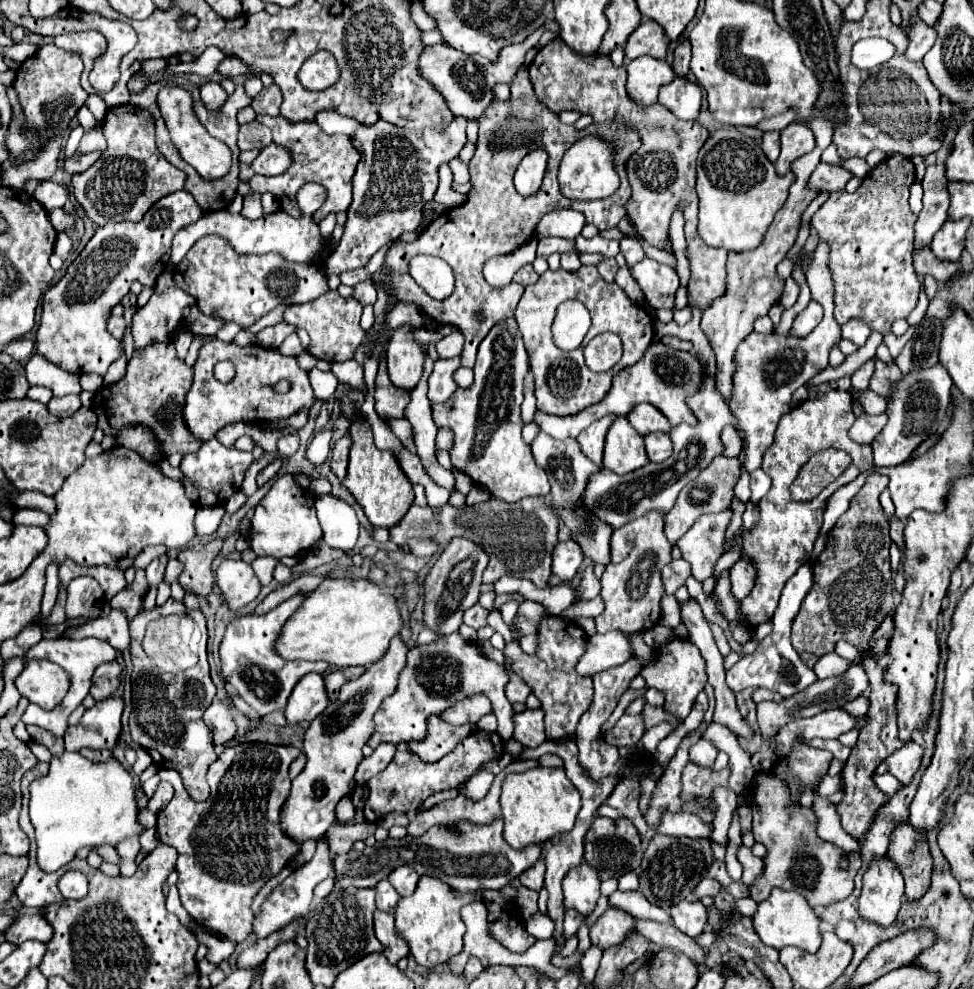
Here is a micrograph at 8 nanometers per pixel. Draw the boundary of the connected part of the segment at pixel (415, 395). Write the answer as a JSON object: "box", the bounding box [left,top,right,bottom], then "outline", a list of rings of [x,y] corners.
{"box":[405,344,454,488],"outline":[[[421,344],[426,358],[420,382],[411,392],[411,401],[405,410],[405,417],[411,423],[417,455],[420,457],[428,476],[442,488],[454,488],[454,476],[442,468],[435,456],[435,438],[437,427],[431,415],[431,406],[427,398],[428,378],[433,370],[434,361],[428,353],[428,345]]]}

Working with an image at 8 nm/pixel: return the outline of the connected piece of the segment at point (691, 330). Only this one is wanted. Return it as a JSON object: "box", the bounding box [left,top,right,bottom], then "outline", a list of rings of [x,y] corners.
{"box":[654,304,718,392],"outline":[[[688,304],[688,306],[690,306],[690,310],[692,310],[692,318],[690,318],[688,324],[676,326],[676,324],[664,324],[664,322],[656,320],[656,322],[654,322],[654,332],[656,332],[658,338],[662,338],[662,336],[668,334],[668,336],[678,336],[678,338],[682,338],[682,340],[690,340],[690,342],[694,344],[696,352],[708,362],[708,372],[712,374],[715,388],[718,392],[716,386],[716,368],[714,368],[714,352],[712,352],[712,348],[710,348],[710,344],[708,344],[708,340],[706,340],[706,334],[704,334],[702,328],[700,328],[702,308],[698,308],[698,306],[694,306],[694,304]]]}

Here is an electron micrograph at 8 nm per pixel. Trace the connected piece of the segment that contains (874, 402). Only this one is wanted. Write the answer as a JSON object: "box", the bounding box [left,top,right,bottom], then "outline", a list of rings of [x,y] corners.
{"box":[860,390,886,416],"outline":[[[868,390],[866,394],[860,396],[860,404],[862,404],[864,412],[870,414],[870,416],[876,416],[876,414],[884,414],[886,412],[886,400],[882,400],[882,396],[878,396],[872,390]]]}

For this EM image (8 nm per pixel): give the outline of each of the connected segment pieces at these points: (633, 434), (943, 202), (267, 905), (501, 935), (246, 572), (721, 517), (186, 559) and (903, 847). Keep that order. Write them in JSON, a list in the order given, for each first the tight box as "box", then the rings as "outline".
[{"box":[604,418,648,474],"outline":[[[626,418],[614,420],[606,436],[604,468],[610,468],[616,474],[628,474],[642,468],[646,462],[648,456],[642,436],[630,426]]]},{"box":[916,164,948,246],"outline":[[[944,164],[926,166],[926,174],[922,178],[924,198],[922,210],[916,222],[916,246],[926,246],[932,242],[932,236],[940,230],[940,226],[948,218],[948,192],[946,192],[946,176]]]},{"box":[252,840,332,940],"outline":[[[317,840],[317,848],[310,862],[306,862],[304,866],[300,866],[298,870],[294,870],[294,874],[290,874],[282,884],[278,884],[268,898],[262,902],[260,906],[260,914],[254,916],[254,924],[252,924],[252,932],[258,940],[266,938],[272,932],[282,930],[284,926],[288,926],[294,920],[306,918],[310,914],[310,904],[312,904],[312,892],[314,888],[320,884],[332,872],[332,865],[329,856],[328,844]]]},{"box":[482,890,536,952],"outline":[[[482,890],[482,900],[488,908],[488,934],[510,952],[526,952],[536,938],[530,936],[518,918],[518,910],[504,898],[500,890]]]},{"box":[218,560,260,610],"outline":[[[222,560],[218,566],[218,588],[230,610],[240,610],[260,594],[260,582],[250,564],[242,560]]]},{"box":[678,510,732,582],"outline":[[[732,510],[720,514],[706,514],[700,516],[694,526],[678,540],[678,548],[682,552],[682,558],[690,562],[692,576],[700,582],[710,578],[714,574],[716,560],[726,552],[724,540],[726,530],[732,520]]]},{"box":[178,538,224,594],"outline":[[[216,538],[208,544],[184,548],[178,554],[178,560],[184,564],[184,572],[178,578],[178,582],[186,592],[208,594],[212,590],[214,576],[210,566],[212,566],[212,560],[220,554],[222,542],[224,542],[222,538]]]},{"box":[888,820,932,900],"outline":[[[908,820],[898,822],[890,834],[888,856],[902,870],[906,900],[918,900],[918,896],[924,896],[932,872],[932,856],[924,832],[918,832]]]}]

